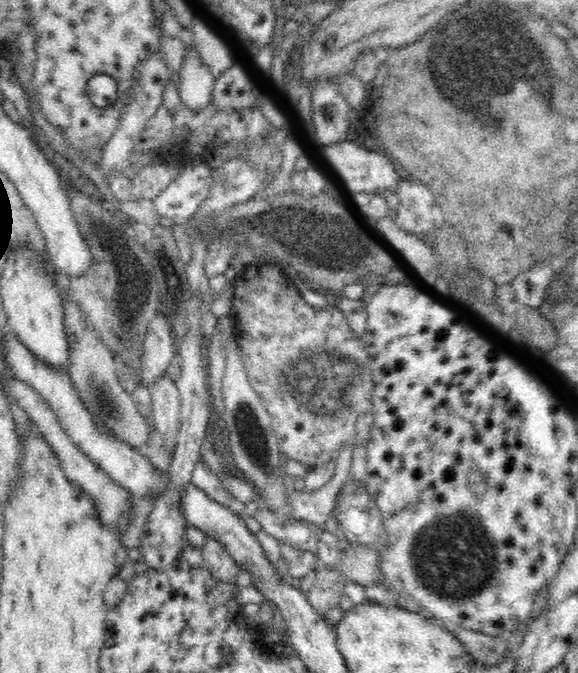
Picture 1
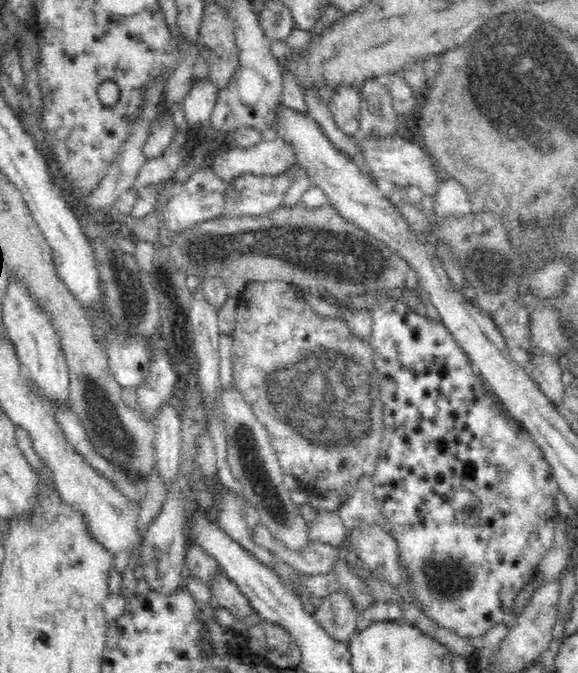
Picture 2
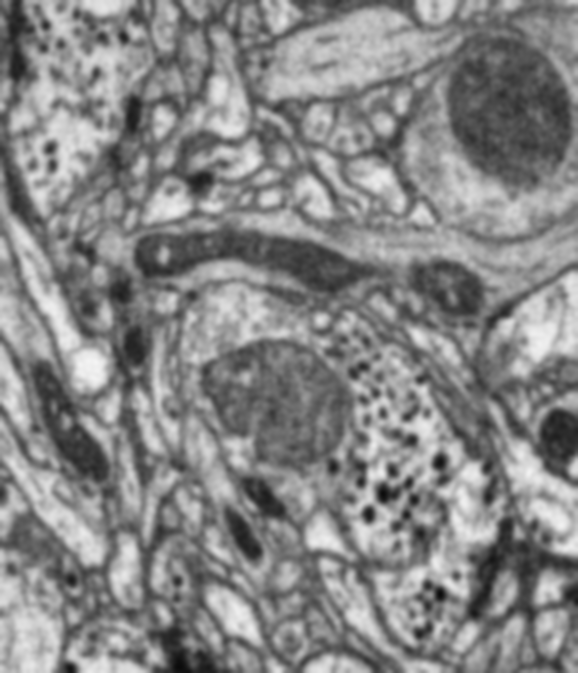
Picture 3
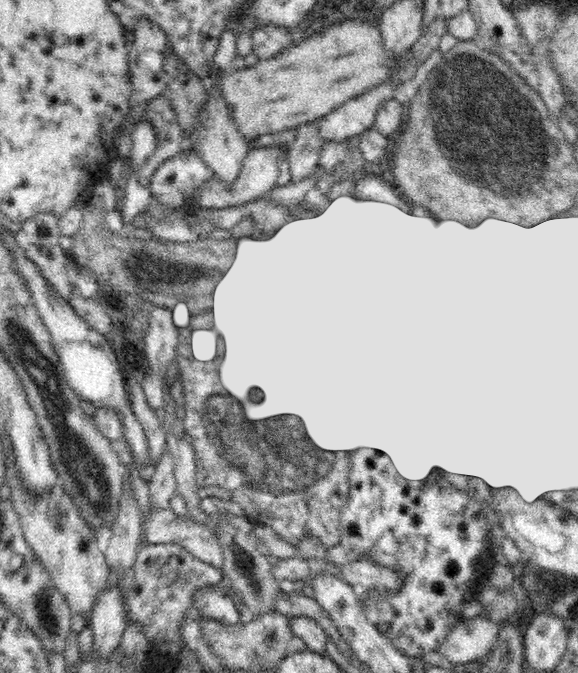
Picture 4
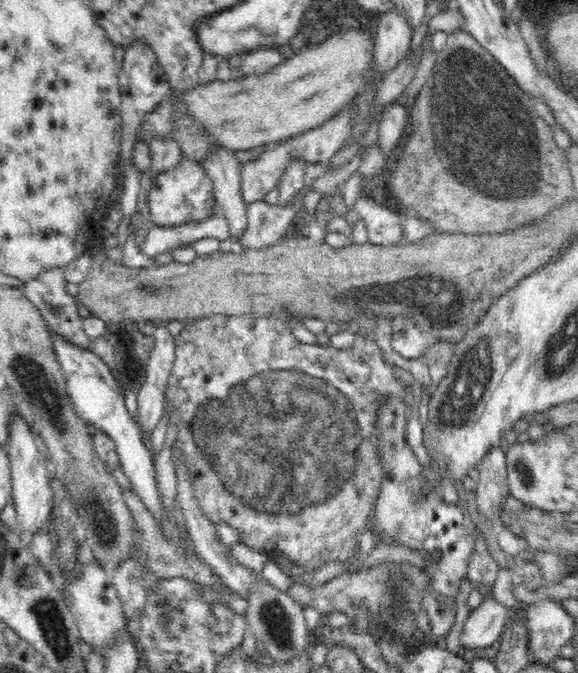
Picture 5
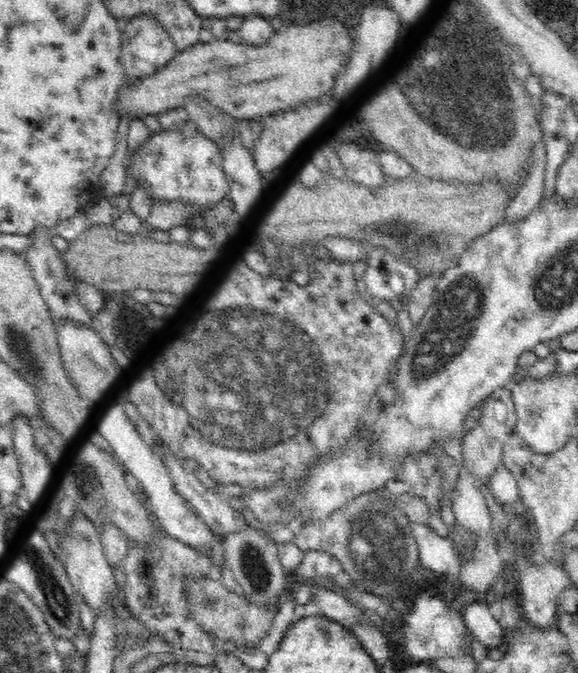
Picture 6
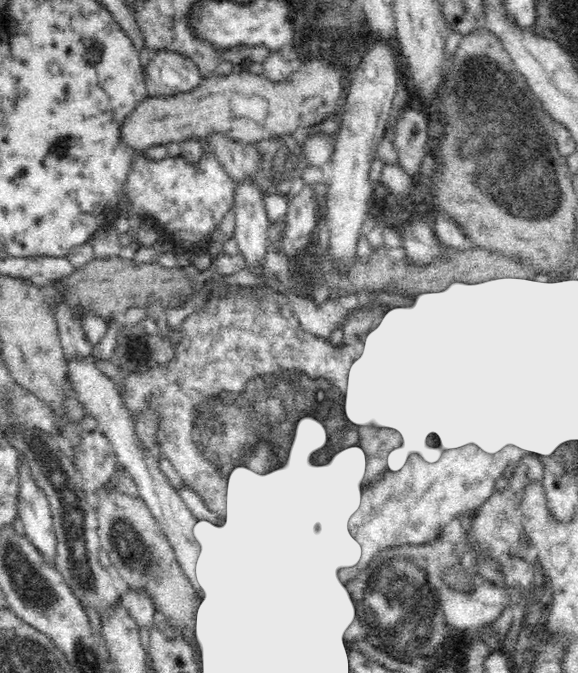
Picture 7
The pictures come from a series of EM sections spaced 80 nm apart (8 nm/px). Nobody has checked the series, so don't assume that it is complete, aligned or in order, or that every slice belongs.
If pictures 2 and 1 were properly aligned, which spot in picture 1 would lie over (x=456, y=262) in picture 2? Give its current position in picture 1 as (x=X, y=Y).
(x=428, y=270)

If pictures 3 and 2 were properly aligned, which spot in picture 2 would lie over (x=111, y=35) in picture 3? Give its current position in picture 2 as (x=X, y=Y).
(x=131, y=32)

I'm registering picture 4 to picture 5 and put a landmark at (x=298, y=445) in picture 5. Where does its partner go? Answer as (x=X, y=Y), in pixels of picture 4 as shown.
(x=284, y=442)

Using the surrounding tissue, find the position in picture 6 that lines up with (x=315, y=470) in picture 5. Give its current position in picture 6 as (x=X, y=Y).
(x=277, y=409)

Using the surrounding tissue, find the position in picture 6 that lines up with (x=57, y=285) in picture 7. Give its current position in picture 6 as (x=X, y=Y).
(x=44, y=261)

